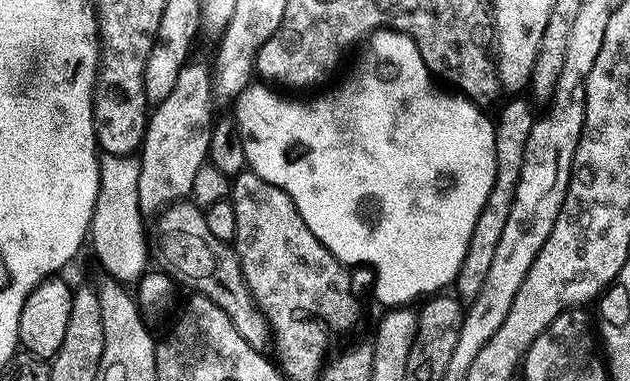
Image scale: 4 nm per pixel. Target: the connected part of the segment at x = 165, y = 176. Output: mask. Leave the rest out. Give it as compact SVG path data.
M190 62L174 86L174 94L166 102L155 105L148 117L148 133L138 160L141 168L141 210L145 217L156 218L171 204L187 201L194 190L194 178L209 163L208 151L214 127L212 101L213 69Z

